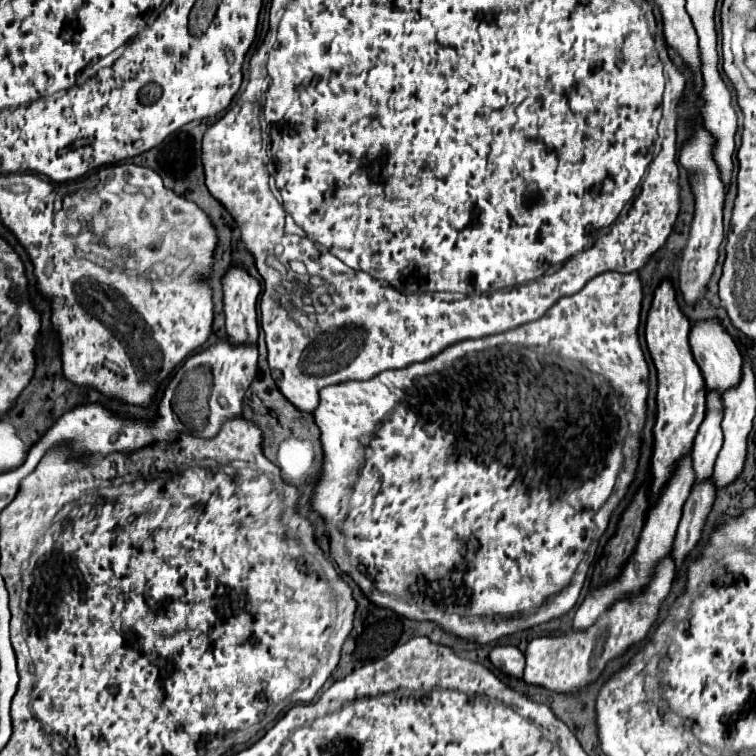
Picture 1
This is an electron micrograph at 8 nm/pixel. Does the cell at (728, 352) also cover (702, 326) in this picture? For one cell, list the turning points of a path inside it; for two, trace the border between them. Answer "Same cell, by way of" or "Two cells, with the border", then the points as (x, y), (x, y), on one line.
Same cell, by way of (716, 338)

